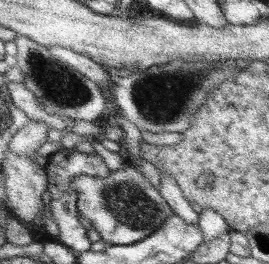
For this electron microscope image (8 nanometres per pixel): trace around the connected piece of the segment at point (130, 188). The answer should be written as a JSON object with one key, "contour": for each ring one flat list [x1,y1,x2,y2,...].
{"contour":[[127,164,123,170,111,172,107,178,75,176,71,180,71,190,77,194,79,216,87,218,91,228,109,246,137,244,155,234,159,226,173,216,169,204,159,196,159,190,153,188,133,164]]}

